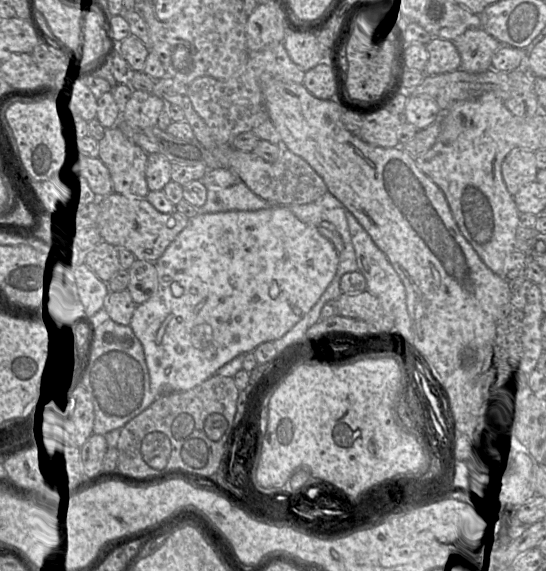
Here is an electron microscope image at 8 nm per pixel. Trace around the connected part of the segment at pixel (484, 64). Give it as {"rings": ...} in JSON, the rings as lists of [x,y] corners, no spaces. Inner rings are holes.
{"rings":[[[481,27],[467,30],[453,43],[461,57],[460,69],[470,73],[490,70],[492,56],[502,46]]]}

